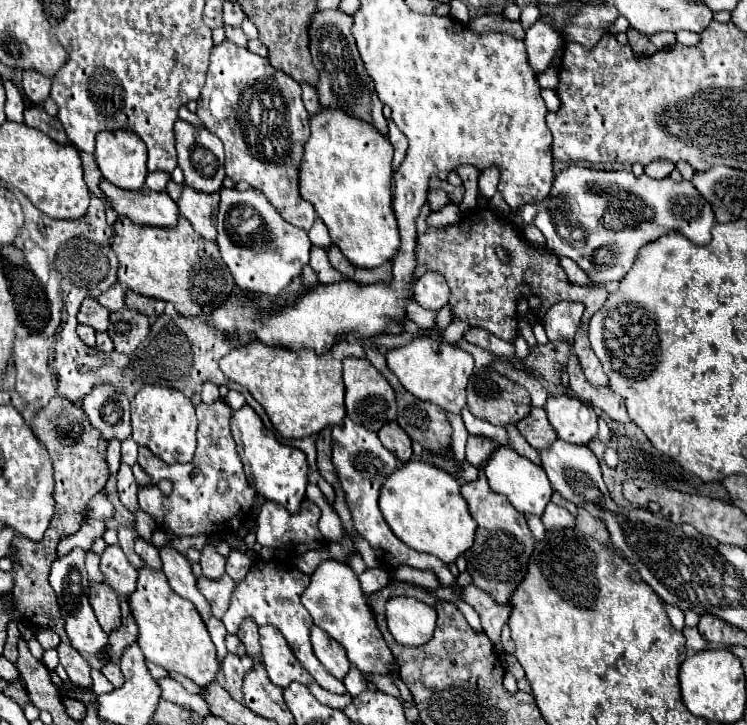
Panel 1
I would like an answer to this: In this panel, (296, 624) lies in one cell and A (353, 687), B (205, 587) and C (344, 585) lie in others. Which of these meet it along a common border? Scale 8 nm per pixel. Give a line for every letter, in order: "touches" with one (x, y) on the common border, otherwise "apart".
A: touches (344, 685)
B: touches (229, 600)
C: touches (303, 603)

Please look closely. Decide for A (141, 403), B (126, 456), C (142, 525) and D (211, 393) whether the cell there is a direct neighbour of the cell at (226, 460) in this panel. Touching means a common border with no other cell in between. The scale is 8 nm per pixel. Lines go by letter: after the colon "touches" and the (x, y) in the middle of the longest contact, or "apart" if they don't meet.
A: touches (177, 463)
B: touches (136, 454)
C: touches (149, 516)
D: touches (211, 403)

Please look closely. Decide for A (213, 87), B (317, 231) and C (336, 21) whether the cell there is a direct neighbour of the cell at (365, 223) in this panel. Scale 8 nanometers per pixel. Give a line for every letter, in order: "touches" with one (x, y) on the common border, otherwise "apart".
A: touches (299, 172)
B: touches (326, 227)
C: touches (356, 118)

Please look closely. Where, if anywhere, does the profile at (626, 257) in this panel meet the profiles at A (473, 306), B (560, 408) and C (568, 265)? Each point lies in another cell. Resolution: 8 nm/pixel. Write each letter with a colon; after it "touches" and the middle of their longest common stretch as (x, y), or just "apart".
A: touches (552, 252)
B: apart
C: touches (583, 269)

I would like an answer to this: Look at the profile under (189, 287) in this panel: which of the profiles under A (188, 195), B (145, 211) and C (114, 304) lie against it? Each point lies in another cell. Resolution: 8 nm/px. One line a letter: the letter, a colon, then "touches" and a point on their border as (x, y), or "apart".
A: touches (195, 231)
B: touches (150, 226)
C: touches (121, 284)

